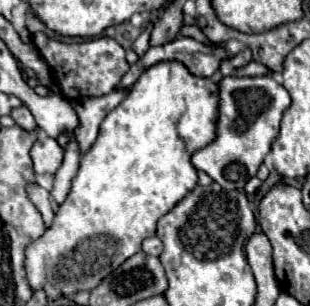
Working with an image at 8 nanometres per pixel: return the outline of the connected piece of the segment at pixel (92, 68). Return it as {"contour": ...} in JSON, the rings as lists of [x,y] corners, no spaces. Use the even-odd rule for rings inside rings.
{"contour":[[[34,33],[34,45],[46,59],[50,71],[54,71],[56,83],[62,85],[66,99],[88,99],[110,93],[130,69],[124,47],[110,37],[96,37],[82,43],[62,43],[48,39],[44,33]]]}

